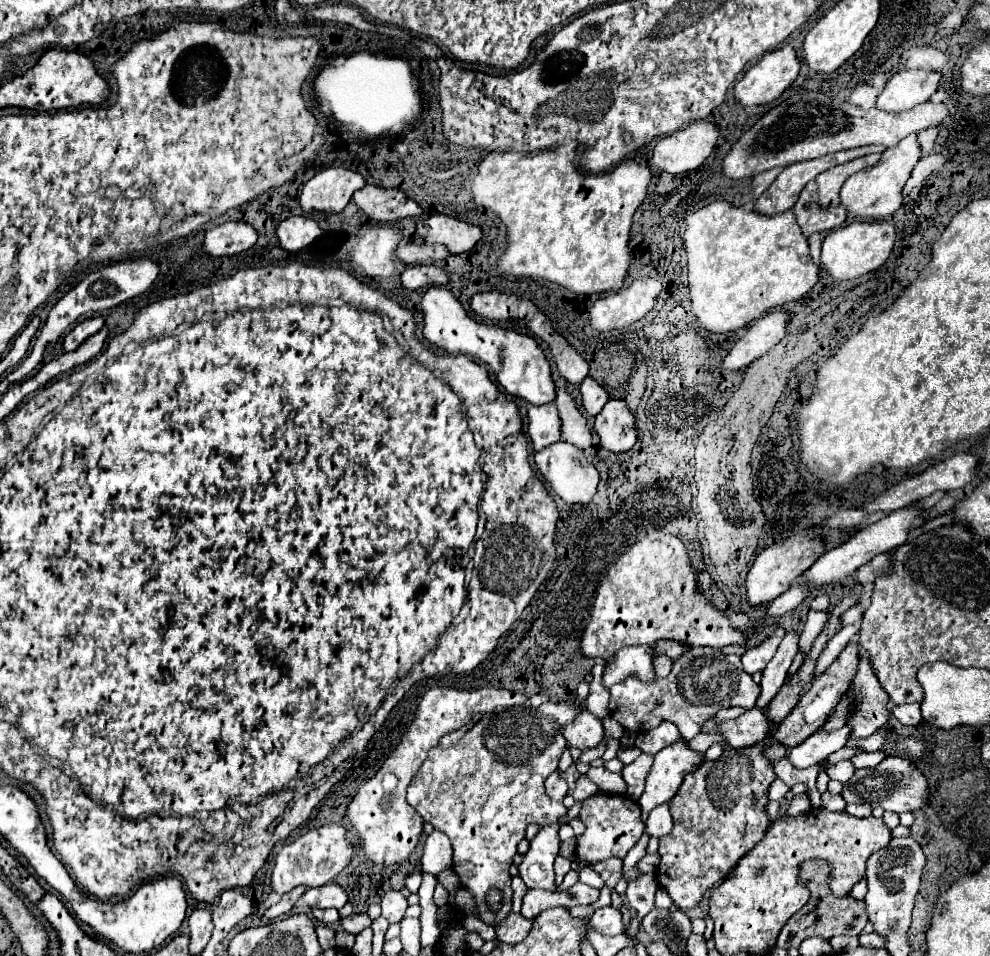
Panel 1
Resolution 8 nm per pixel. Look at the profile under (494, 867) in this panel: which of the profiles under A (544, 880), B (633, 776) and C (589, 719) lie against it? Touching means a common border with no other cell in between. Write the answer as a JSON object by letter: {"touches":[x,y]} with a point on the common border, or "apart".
{"A":{"touches":[556,822]},"B":"apart","C":{"touches":[567,724]}}

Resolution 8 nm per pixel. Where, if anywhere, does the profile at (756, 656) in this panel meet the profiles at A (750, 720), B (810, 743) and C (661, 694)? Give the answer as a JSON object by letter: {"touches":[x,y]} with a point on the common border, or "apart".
{"A":"apart","B":"apart","C":{"touches":[743,667]}}

